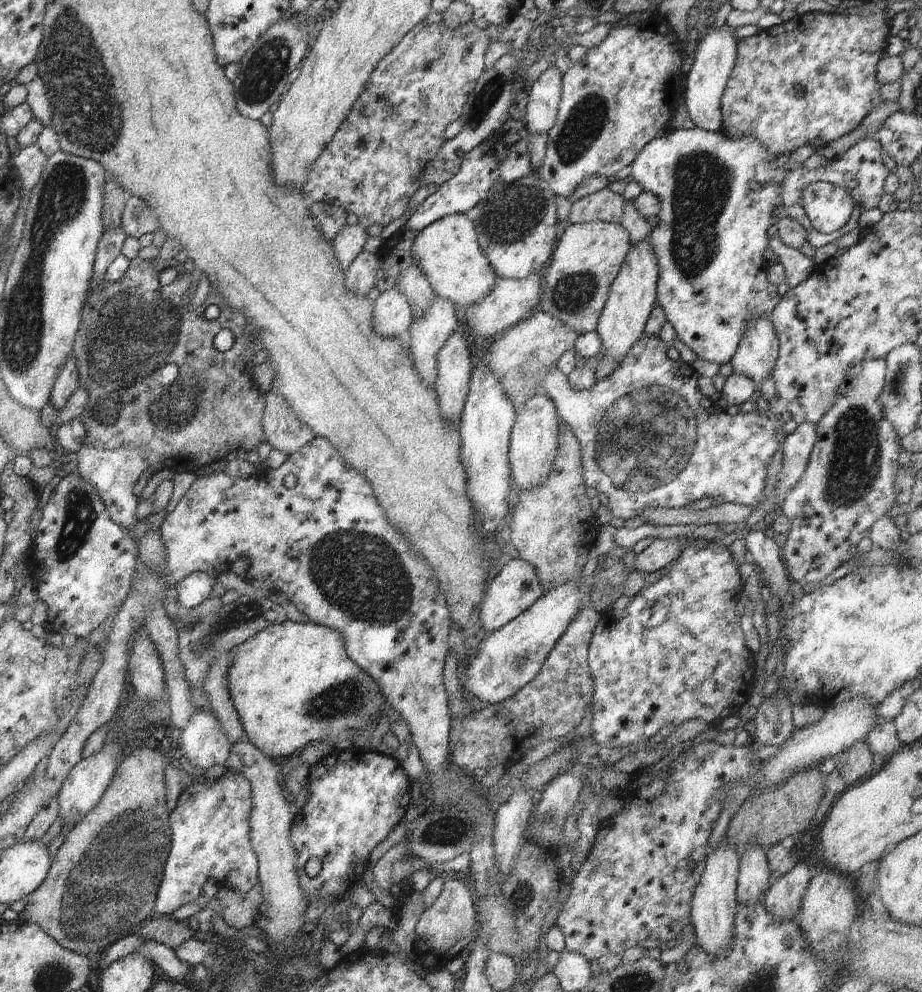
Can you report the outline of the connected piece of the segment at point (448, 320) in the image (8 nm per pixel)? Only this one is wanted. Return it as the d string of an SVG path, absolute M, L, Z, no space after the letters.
M435 294L423 316L409 327L407 343L413 365L419 372L419 378L434 390L438 353L458 322L454 303Z

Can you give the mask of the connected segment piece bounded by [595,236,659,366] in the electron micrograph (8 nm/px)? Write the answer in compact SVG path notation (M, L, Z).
M649 236L642 242L631 245L618 276L611 284L606 304L602 309L596 332L602 346L599 352L609 360L616 360L620 366L628 351L644 336L646 323L656 306L658 265L651 251Z

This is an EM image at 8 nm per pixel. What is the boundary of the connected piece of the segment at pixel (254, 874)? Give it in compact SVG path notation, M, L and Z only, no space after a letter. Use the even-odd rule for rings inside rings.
M232 770L225 772L218 780L201 779L186 784L169 817L172 840L156 898L156 912L172 914L180 906L196 900L203 893L204 882L210 878L217 880L219 886L240 891L242 894L246 894L258 882L257 856L249 835L252 797L250 781Z

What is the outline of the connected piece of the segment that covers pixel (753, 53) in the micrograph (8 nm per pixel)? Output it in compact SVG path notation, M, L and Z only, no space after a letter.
M874 8L859 15L814 11L739 39L737 57L721 98L722 131L728 137L754 137L776 156L806 144L822 148L852 132L881 103L876 69L887 52L890 36L885 10Z

